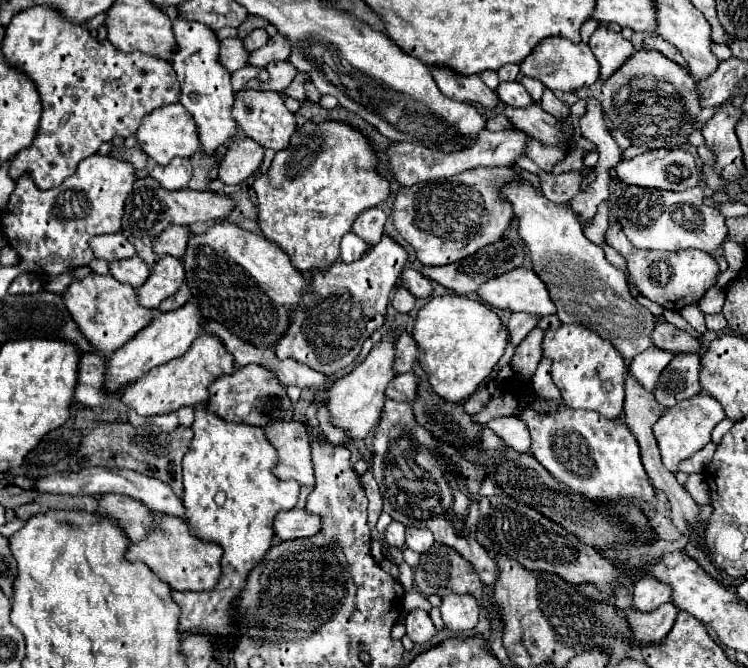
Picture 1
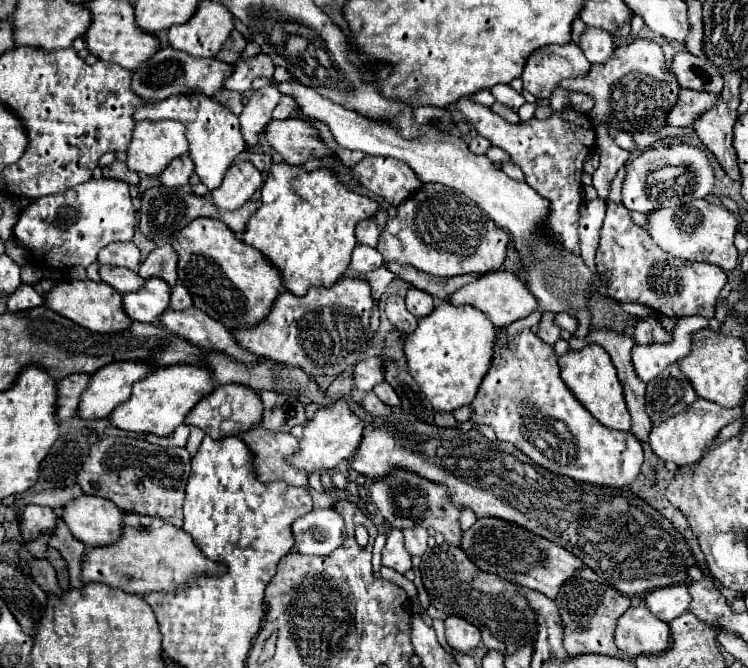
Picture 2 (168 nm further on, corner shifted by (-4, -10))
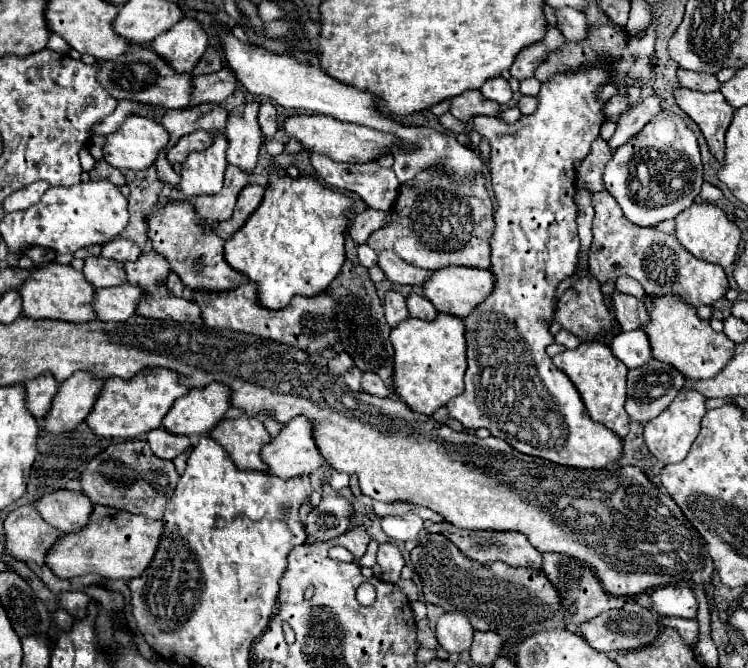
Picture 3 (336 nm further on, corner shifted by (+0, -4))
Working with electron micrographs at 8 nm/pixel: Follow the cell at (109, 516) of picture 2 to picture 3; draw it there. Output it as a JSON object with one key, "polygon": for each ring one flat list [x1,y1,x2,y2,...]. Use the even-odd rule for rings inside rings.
{"polygon":[[55,490,43,494,35,506,41,512,43,520,57,528,61,534,83,530,93,514,93,502,89,496,71,490]]}

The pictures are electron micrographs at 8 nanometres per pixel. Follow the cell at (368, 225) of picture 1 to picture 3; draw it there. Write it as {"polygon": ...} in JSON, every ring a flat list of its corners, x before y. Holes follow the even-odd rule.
{"polygon":[[367,208,365,212,357,214,355,220,351,222,351,226,349,226,349,236,351,236,357,244,365,244,367,238,369,238,375,230,383,228,385,224,389,224,389,220,391,220,389,212]]}

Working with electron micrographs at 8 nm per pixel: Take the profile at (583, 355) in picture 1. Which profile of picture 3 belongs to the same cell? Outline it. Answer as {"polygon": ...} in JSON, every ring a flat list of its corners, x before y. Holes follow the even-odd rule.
{"polygon":[[583,342,575,350,565,350,557,356,553,356,553,364,561,372,565,372,569,376,569,380,575,384,575,388,579,390,579,394,585,402,585,408,587,408,589,416,595,422,611,428,619,436,627,436,627,432,629,432,629,418,627,418,627,412,625,412,627,368,625,368,625,364,621,364,621,360,617,360,613,356,613,352,607,344,603,344,603,342]]}

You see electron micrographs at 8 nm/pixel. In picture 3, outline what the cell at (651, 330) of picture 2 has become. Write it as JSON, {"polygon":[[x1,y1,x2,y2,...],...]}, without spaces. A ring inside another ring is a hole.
{"polygon":[[621,292,613,294,613,310,615,310,617,322,621,324,621,330,643,328,651,318,645,306,637,298,621,294]]}

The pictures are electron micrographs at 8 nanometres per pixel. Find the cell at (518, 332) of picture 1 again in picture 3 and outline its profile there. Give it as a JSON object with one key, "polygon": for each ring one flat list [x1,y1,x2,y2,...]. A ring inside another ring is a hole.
{"polygon":[[607,190,593,194,593,206,595,220,593,252,589,254,589,274,599,284,617,280,619,276,631,276,645,288,647,296,661,298,667,294,675,294,693,308,699,308,703,304,713,306,729,290,727,276,719,264,709,264,691,256,689,252,685,252,685,248,681,248,681,244,677,244,675,236,671,234,629,222]]}

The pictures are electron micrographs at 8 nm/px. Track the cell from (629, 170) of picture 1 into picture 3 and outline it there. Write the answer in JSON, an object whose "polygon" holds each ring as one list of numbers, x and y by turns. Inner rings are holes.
{"polygon":[[661,112,633,140,615,150,603,172,605,188,619,202,627,220,639,226,653,226,669,220,699,200,703,164,695,132,671,112]]}

